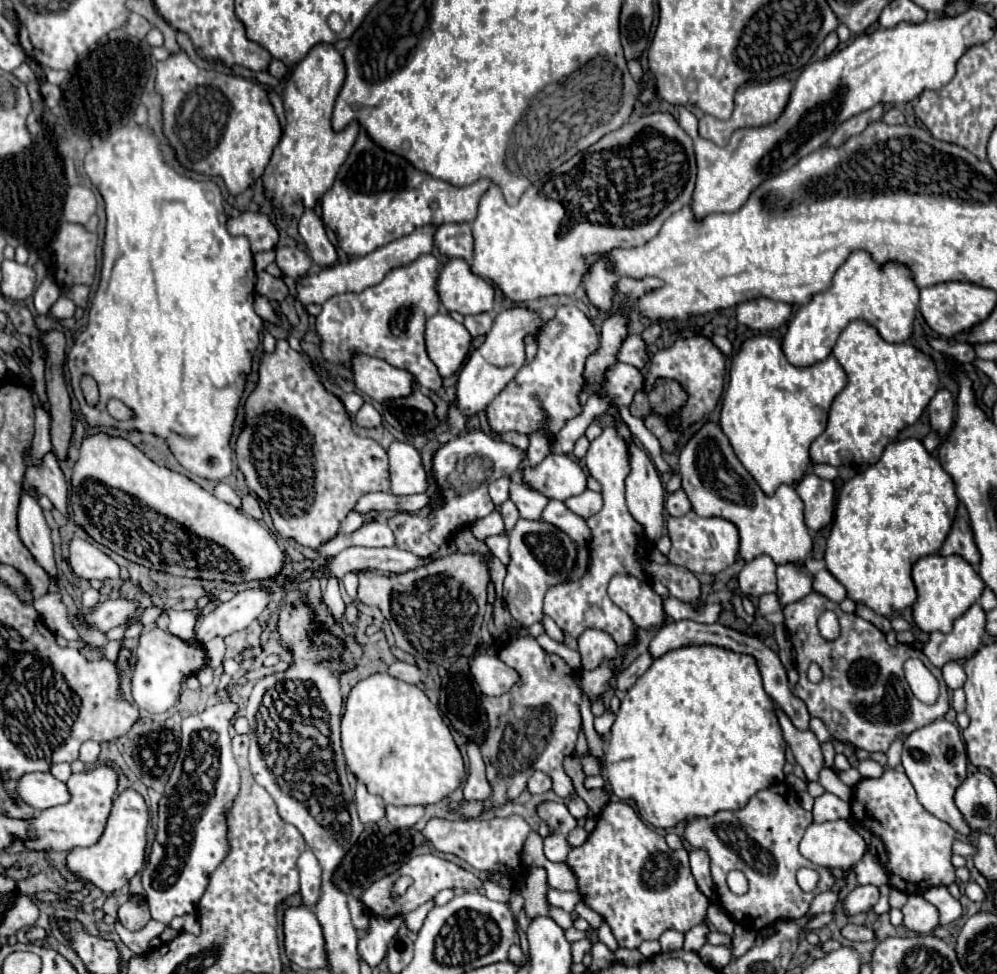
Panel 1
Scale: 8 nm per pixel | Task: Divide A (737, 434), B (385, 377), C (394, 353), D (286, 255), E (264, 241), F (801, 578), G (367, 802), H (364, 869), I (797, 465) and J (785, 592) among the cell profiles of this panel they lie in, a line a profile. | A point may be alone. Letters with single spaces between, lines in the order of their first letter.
A I
B
C
D
E
F J
G
H

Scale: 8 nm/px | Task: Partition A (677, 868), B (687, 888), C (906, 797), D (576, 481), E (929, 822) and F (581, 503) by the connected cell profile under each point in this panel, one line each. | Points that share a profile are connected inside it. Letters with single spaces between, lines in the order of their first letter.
A B
C E
D
F

